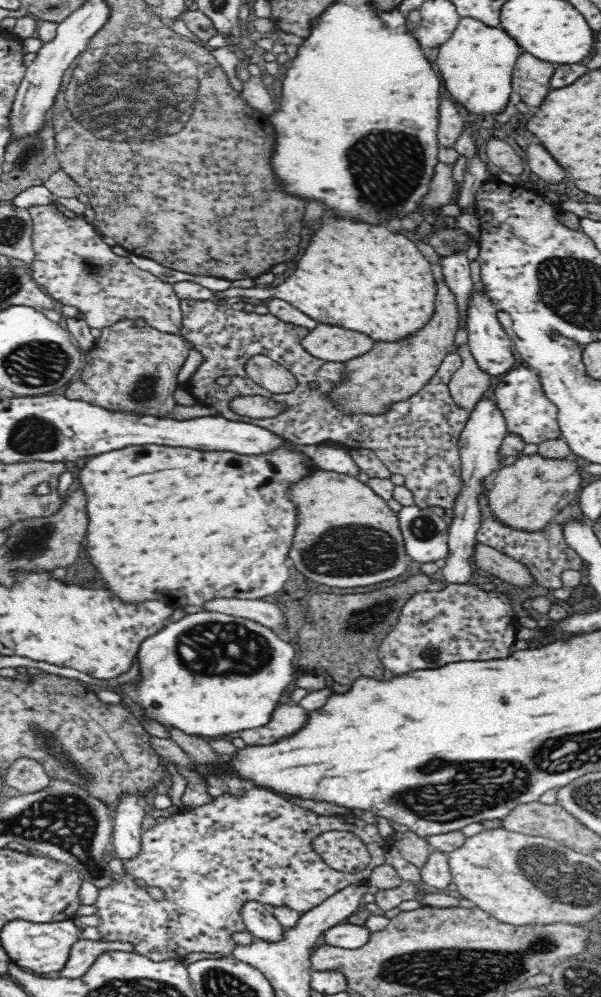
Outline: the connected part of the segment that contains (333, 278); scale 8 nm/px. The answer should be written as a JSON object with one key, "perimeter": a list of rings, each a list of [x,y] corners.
{"perimeter":[[[334,222],[324,232],[316,234],[304,252],[302,260],[298,262],[297,270],[284,283],[275,288],[239,288],[230,286],[226,290],[212,291],[218,299],[265,300],[278,298],[289,302],[294,308],[303,312],[308,318],[328,326],[336,326],[350,331],[362,332],[374,341],[374,344],[400,343],[414,337],[432,320],[434,302],[438,286],[432,267],[415,242],[404,238],[402,234],[392,234],[390,230],[366,224],[348,224],[348,222]]]}

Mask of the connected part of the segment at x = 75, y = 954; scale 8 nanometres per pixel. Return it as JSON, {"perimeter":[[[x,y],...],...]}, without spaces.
{"perimeter":[[[79,939],[65,962],[65,965],[57,973],[60,978],[80,978],[92,966],[96,957],[104,950],[117,949],[125,952],[135,952],[135,946],[128,942],[92,942]]]}

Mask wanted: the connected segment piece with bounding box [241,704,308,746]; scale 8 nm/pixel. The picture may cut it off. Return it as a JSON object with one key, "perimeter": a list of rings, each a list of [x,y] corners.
{"perimeter":[[[279,705],[266,726],[243,730],[241,738],[247,746],[268,746],[276,740],[284,740],[290,738],[292,734],[298,734],[300,728],[306,726],[306,722],[308,711],[301,705]]]}

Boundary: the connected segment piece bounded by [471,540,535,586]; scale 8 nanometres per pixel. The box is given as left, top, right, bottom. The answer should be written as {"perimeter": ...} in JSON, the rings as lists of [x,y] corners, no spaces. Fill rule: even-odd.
{"perimeter":[[[478,540],[474,543],[471,560],[474,560],[478,568],[490,572],[509,584],[530,586],[535,582],[523,564]]]}

